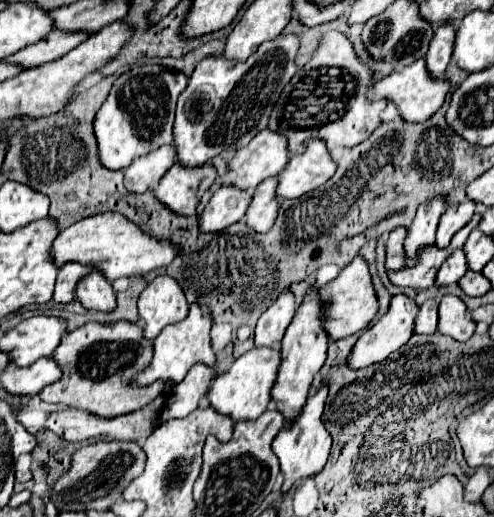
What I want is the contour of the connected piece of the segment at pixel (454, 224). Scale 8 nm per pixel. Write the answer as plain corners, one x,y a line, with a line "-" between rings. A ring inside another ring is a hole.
466,200
466,202
460,202
456,206
450,206
442,218
440,218
440,224
438,224
438,234
436,234
436,244
438,246
448,246
452,236
470,222
470,218
474,216
474,208
476,208
476,202
472,200

